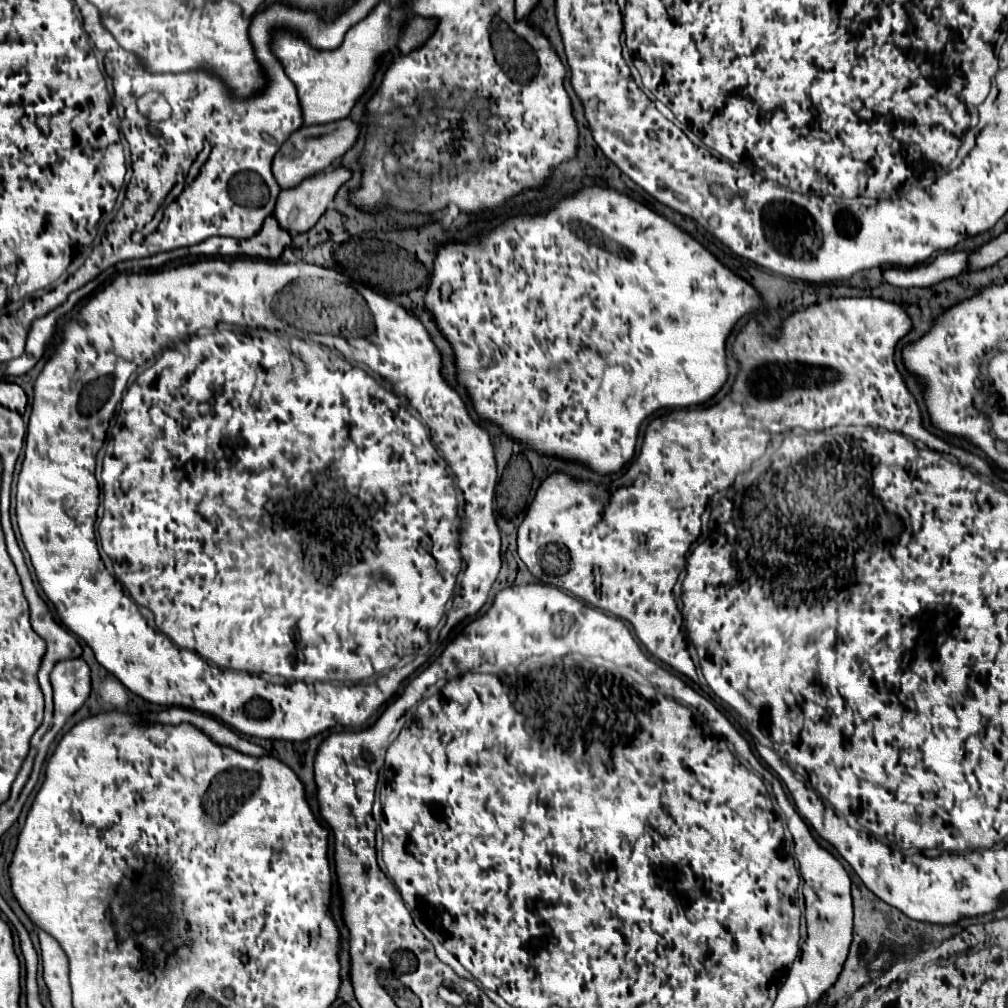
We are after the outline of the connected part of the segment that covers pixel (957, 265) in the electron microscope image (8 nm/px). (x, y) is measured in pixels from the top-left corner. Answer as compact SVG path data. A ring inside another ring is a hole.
M942 252L928 264L902 268L889 267L884 270L884 278L888 284L898 288L928 288L946 278L958 276L966 268L966 252Z

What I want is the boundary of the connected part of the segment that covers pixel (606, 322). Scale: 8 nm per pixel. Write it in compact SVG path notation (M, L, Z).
M586 188L560 200L544 216L516 216L504 222L504 226L500 224L490 232L472 236L470 244L472 246L452 242L438 248L432 282L426 294L426 306L434 312L440 330L454 346L458 380L468 388L480 418L496 422L510 438L524 442L536 452L582 462L596 474L618 472L628 460L632 460L638 428L652 412L660 408L690 408L708 402L728 378L726 338L732 326L742 316L762 310L758 292L746 280L738 278L724 264L720 264L690 234L682 232L640 202L606 188Z

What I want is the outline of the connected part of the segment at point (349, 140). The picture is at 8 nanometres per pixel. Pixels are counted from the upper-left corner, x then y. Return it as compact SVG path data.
M350 118L336 120L330 124L320 126L302 126L298 128L278 150L278 154L272 160L272 174L282 190L298 186L302 180L310 178L312 174L330 168L342 154L356 142L358 138L358 124Z

